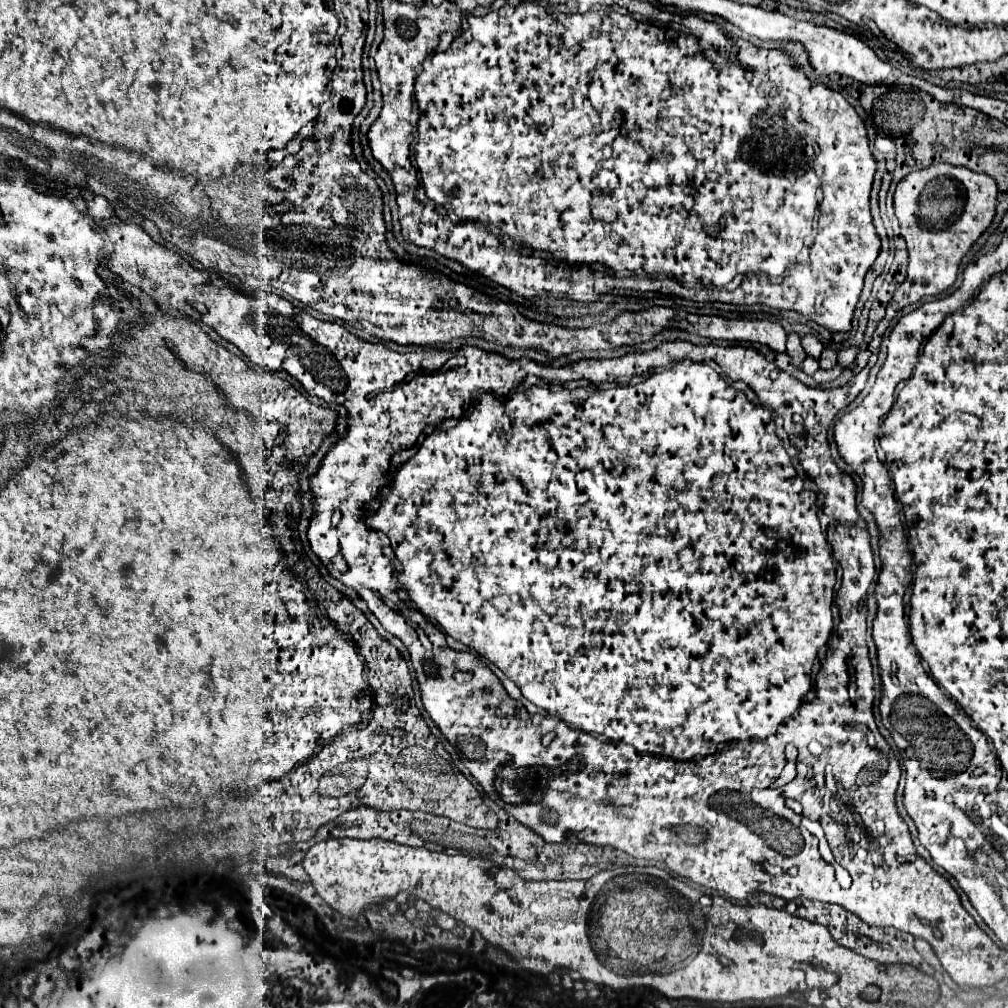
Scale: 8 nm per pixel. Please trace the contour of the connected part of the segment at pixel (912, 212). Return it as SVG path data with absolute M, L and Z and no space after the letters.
M935 163L903 177L895 189L893 201L901 237L907 241L909 249L909 273L886 307L886 315L879 324L886 326L899 309L915 303L915 295L939 295L955 283L961 259L993 221L997 185L991 177L967 167Z

